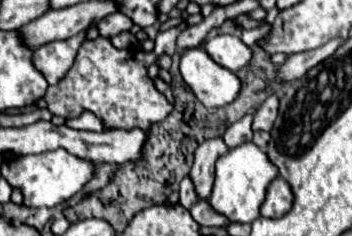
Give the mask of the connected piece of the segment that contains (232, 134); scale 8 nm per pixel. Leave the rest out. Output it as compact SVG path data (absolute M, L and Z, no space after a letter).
M247 113L241 121L227 127L227 131L223 133L223 141L227 143L229 149L237 147L237 145L241 145L245 141L251 141L251 137L253 137L251 123L253 123L253 113Z

